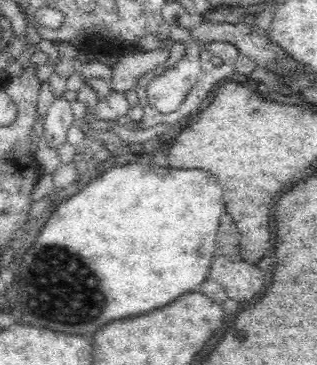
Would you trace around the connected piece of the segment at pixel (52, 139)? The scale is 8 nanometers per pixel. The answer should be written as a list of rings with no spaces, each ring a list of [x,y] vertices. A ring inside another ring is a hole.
[[[63,96],[55,99],[43,119],[43,140],[47,142],[47,146],[56,150],[67,143],[67,130],[75,125],[70,102]]]

